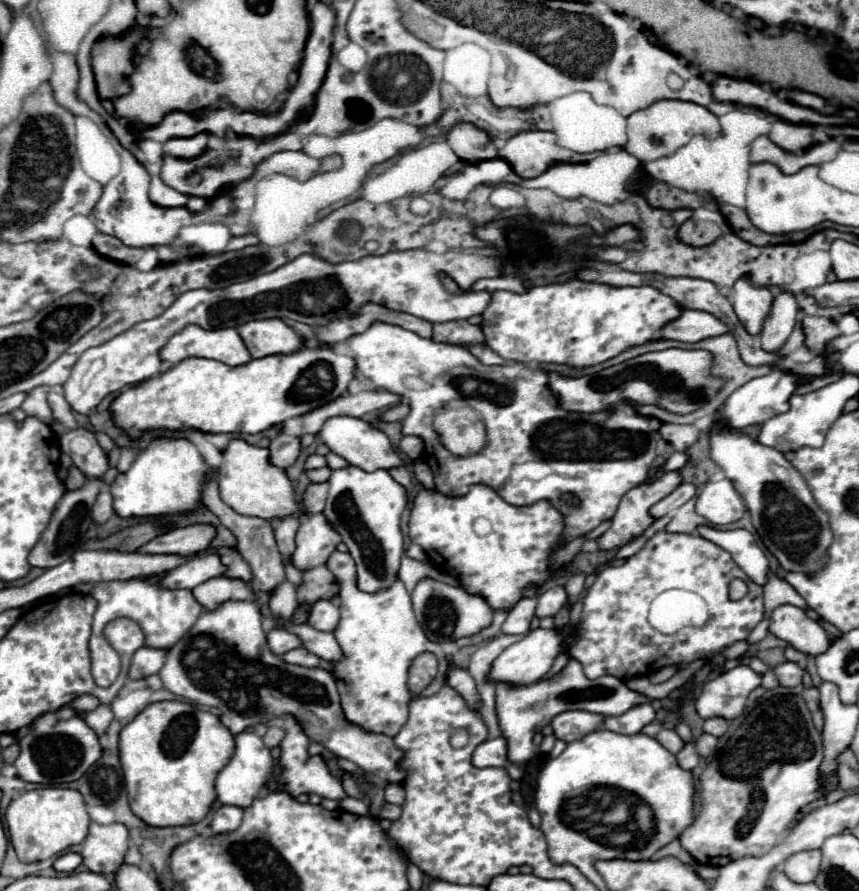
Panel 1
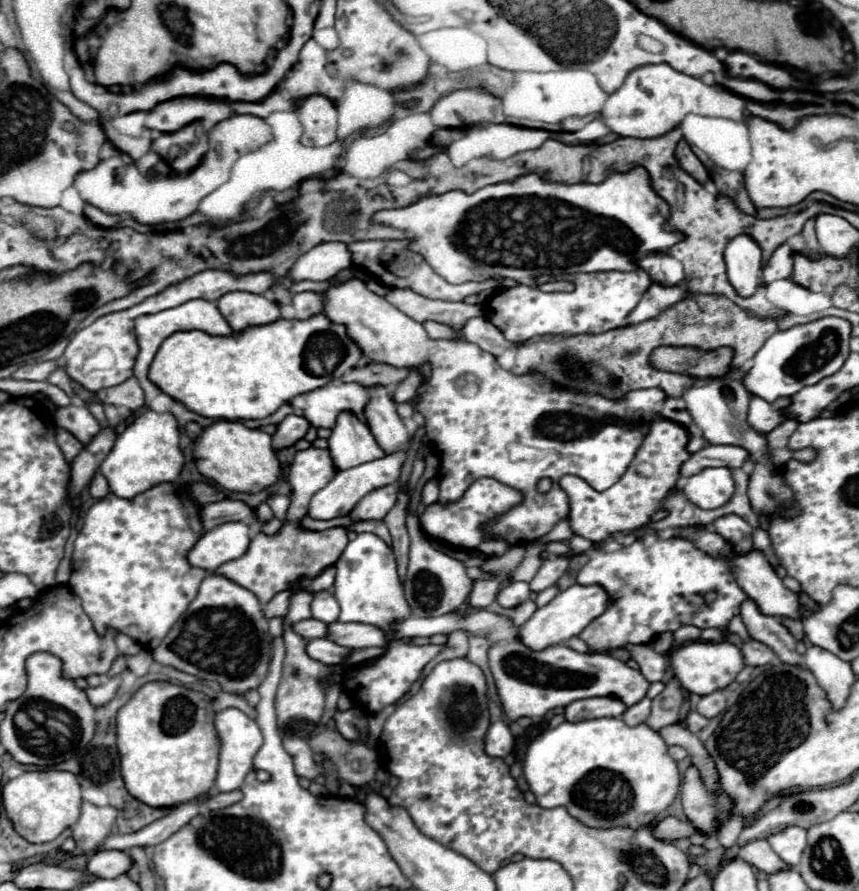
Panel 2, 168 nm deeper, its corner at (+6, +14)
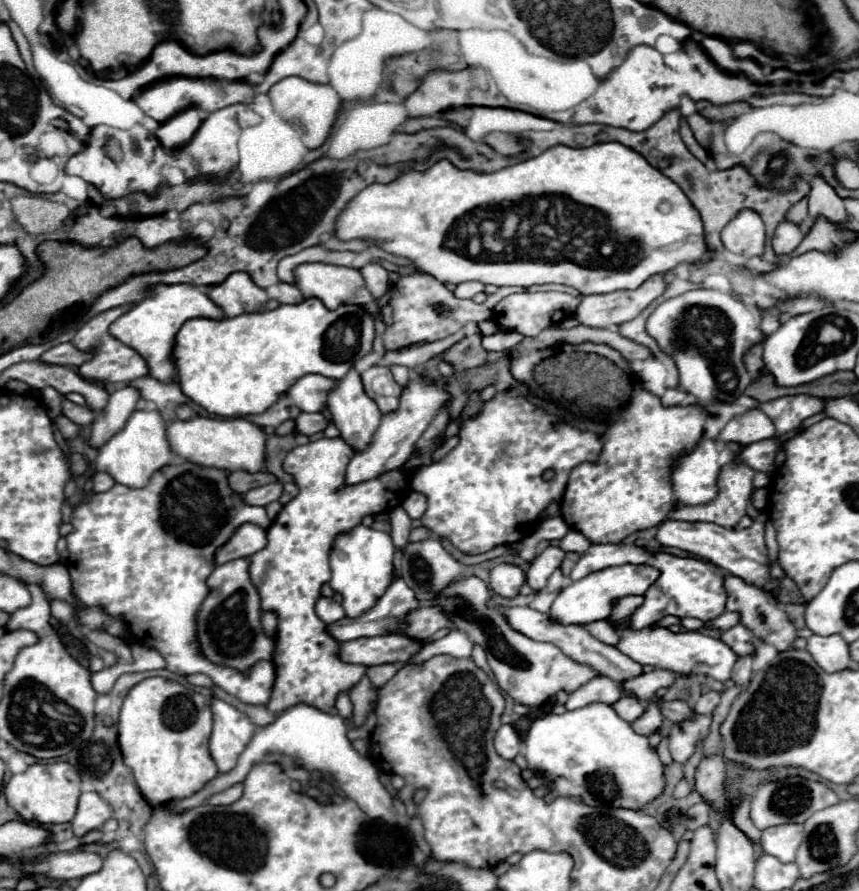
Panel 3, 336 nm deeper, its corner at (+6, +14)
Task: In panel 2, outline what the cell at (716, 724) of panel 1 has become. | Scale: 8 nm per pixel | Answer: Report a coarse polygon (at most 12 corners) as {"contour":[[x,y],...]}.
{"contour":[[721,691],[703,695],[697,713],[711,719],[727,709]]}

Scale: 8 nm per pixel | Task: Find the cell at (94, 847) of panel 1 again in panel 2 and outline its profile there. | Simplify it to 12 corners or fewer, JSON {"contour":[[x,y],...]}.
{"contour":[[81,805],[71,827],[83,853],[103,845],[115,823],[115,809]]}

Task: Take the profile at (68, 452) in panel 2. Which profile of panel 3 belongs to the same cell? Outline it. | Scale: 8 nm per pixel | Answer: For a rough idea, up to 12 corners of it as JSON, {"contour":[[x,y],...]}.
{"contour":[[61,415],[55,423],[63,439],[75,439],[79,427]]}

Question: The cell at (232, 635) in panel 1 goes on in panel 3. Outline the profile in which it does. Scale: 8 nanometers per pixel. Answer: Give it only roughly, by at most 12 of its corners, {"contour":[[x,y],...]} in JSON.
{"contour":[[249,559],[219,565],[197,611],[213,665],[271,661]]}

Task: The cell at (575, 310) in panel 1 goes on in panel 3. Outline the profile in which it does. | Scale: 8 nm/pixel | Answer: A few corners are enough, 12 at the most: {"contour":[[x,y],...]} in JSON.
{"contour":[[513,293],[497,303],[503,331],[539,335],[575,313],[581,295]]}

